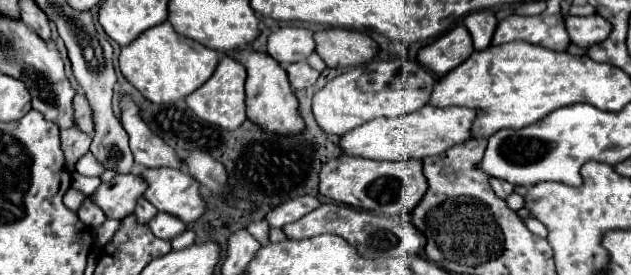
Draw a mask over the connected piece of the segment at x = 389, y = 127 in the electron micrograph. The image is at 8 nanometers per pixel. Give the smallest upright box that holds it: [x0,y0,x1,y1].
[339,105,475,161]

